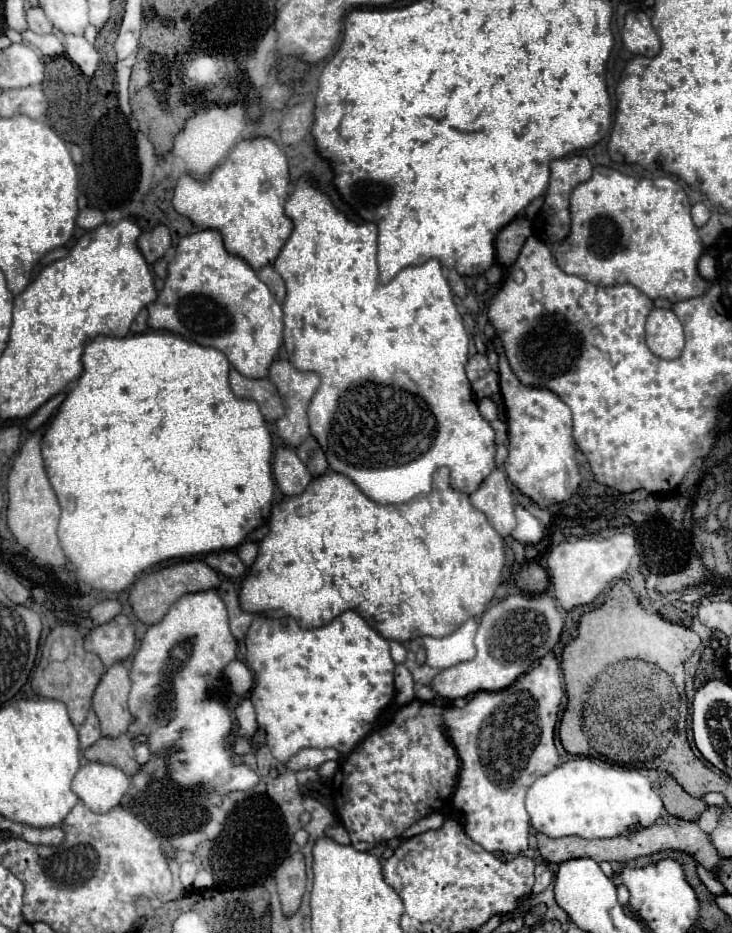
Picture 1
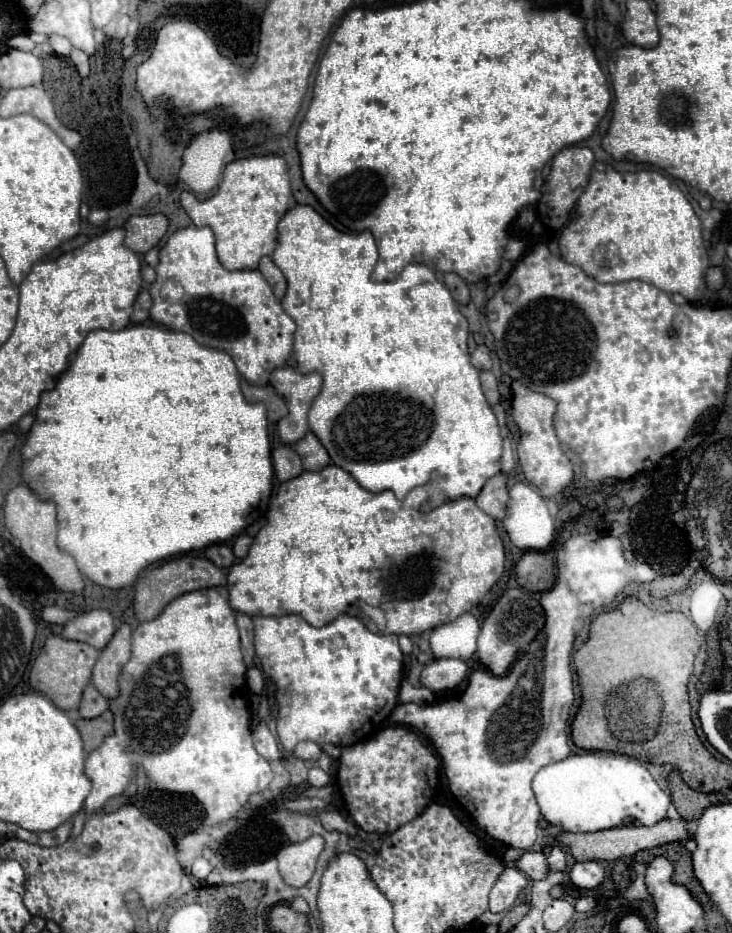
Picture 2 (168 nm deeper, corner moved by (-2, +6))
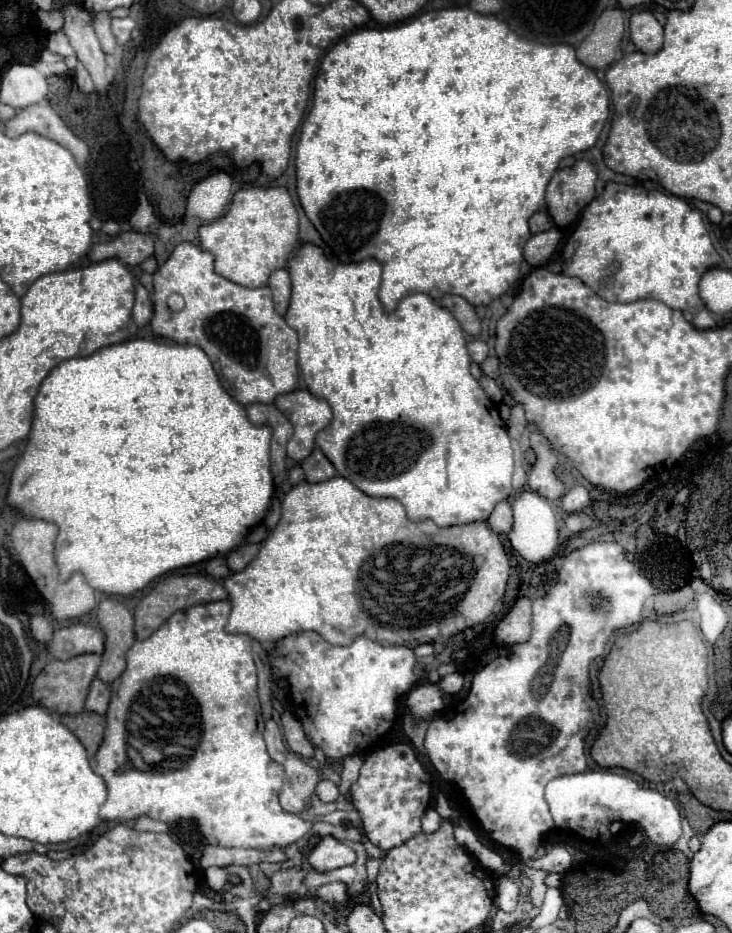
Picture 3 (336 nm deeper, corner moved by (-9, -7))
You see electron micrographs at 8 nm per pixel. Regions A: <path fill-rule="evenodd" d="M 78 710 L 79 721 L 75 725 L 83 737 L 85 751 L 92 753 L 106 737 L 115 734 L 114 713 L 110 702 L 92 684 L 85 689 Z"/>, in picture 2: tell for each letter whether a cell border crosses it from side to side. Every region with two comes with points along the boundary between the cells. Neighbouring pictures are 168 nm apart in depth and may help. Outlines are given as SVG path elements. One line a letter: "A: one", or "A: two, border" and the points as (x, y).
A: two, border (109, 710), (105, 710), (95, 718), (79, 718)

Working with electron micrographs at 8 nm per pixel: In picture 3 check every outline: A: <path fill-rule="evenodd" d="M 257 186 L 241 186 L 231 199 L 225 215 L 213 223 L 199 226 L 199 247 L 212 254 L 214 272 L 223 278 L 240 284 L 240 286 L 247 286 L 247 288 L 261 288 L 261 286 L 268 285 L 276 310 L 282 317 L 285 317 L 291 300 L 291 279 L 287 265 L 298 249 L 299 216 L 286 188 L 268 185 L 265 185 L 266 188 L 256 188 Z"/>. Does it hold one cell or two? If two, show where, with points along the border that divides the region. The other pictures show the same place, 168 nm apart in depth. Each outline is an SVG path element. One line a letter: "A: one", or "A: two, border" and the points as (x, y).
A: two, border (286, 267), (276, 269), (268, 277), (267, 284)

